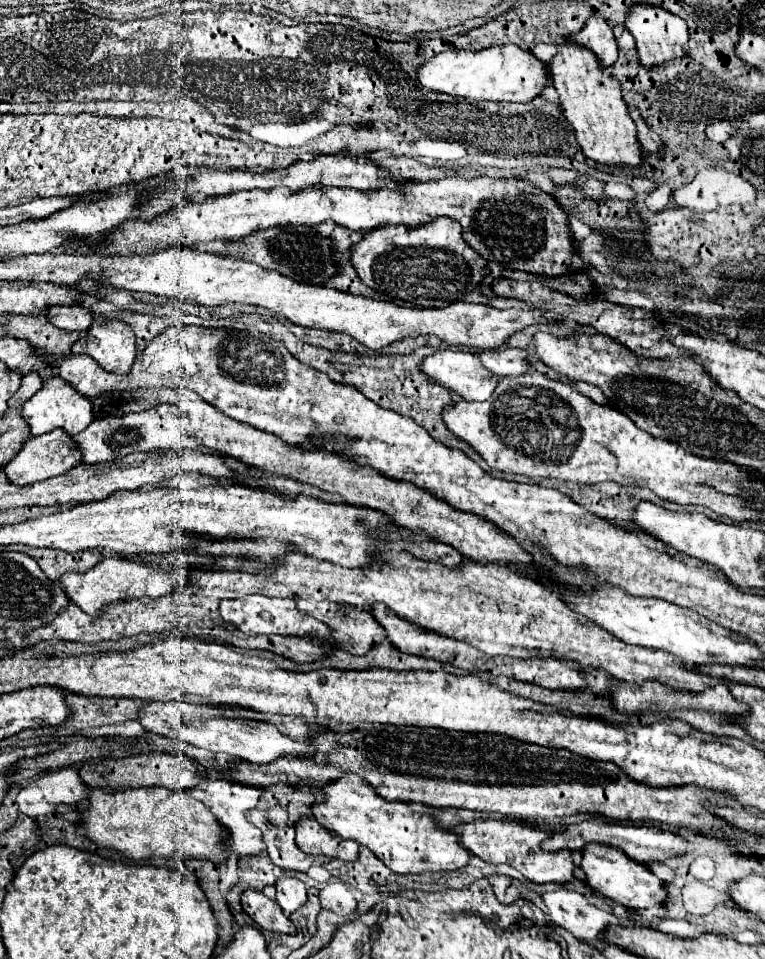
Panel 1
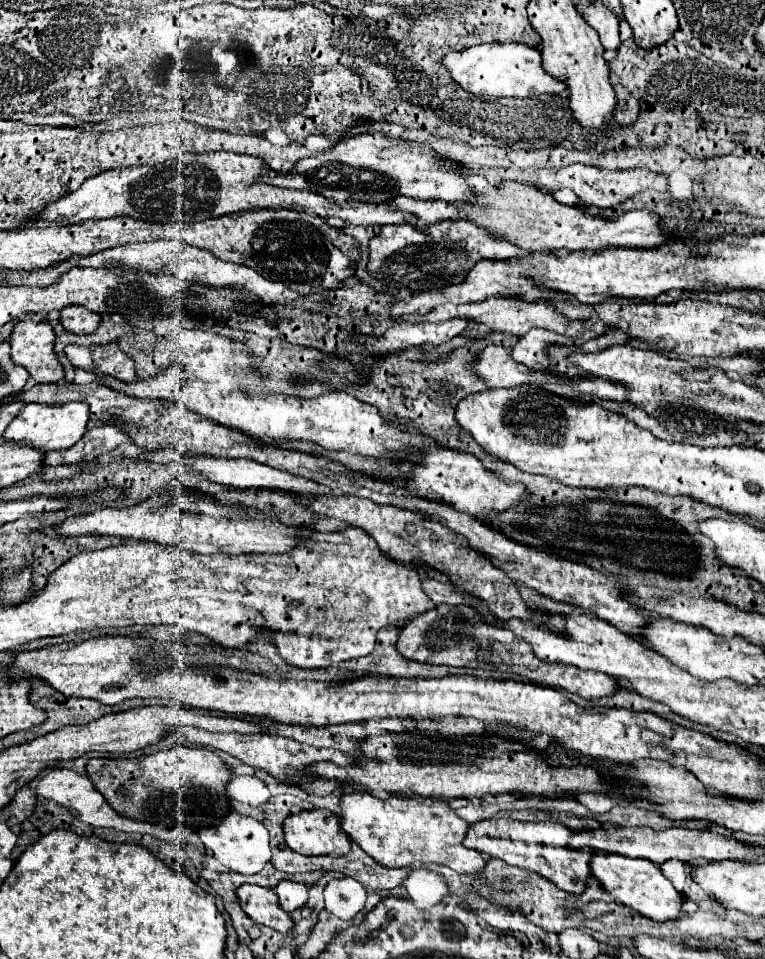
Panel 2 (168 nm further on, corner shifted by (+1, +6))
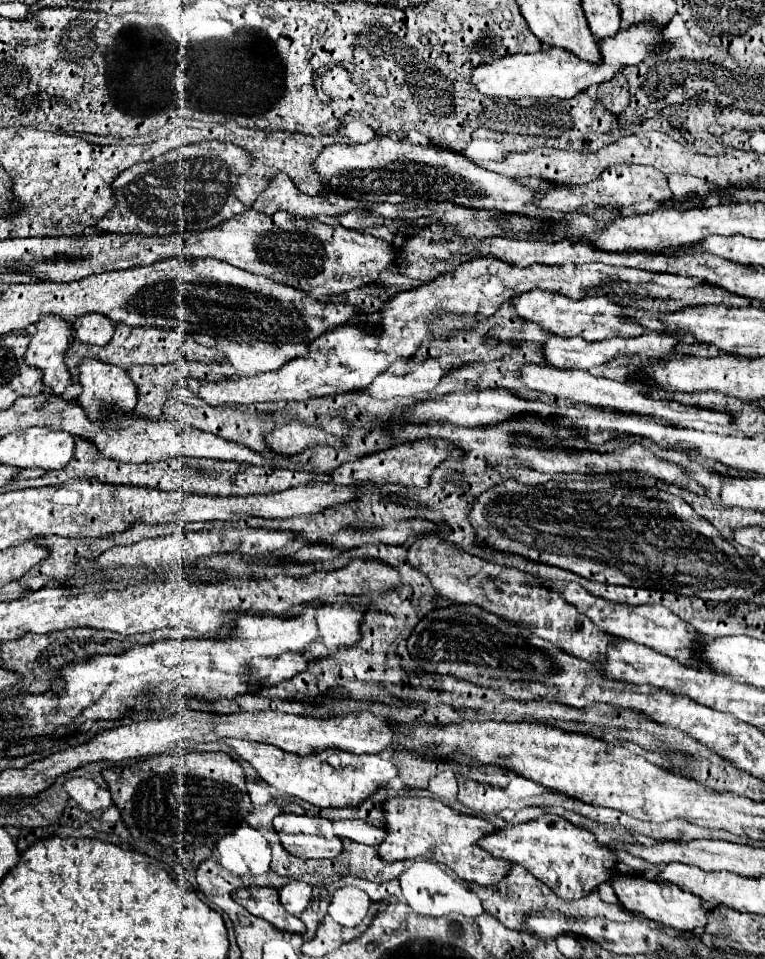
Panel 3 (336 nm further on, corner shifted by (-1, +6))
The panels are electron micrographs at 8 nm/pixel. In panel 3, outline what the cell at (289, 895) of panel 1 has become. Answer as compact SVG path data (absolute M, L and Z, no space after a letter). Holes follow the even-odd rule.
M290 881L286 887L280 889L280 903L292 915L300 915L312 899L312 887L304 881Z

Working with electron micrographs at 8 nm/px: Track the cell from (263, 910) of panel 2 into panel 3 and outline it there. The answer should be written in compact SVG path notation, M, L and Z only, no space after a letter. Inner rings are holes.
M274 887L236 889L232 893L232 899L236 903L240 903L242 907L246 907L252 915L266 919L268 923L272 923L274 927L278 927L282 931L290 931L290 933L306 931L304 923L298 917L294 917L282 909L282 903L278 901L278 891Z

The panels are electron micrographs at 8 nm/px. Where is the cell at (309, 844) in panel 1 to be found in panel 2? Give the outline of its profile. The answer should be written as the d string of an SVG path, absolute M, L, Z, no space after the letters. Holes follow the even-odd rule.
M310 809L290 815L284 821L284 835L290 849L302 855L348 855L350 841L340 829L338 817L328 809Z

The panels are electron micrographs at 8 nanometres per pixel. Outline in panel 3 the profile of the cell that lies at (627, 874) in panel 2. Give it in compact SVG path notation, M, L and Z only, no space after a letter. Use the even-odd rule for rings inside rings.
M616 875L612 881L612 887L618 895L618 901L624 909L632 913L640 913L650 921L656 921L660 925L666 925L670 929L682 931L682 933L702 933L698 929L706 929L708 915L702 909L702 899L694 897L692 893L686 893L670 883L658 883L658 881L646 881L632 875Z

